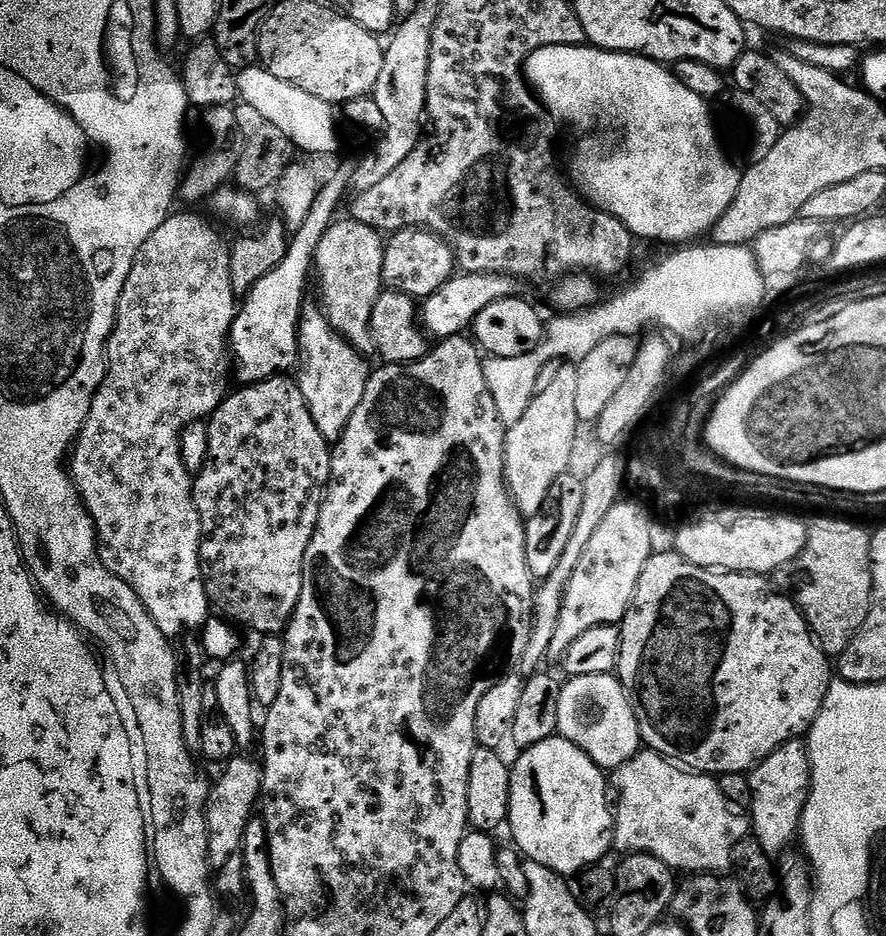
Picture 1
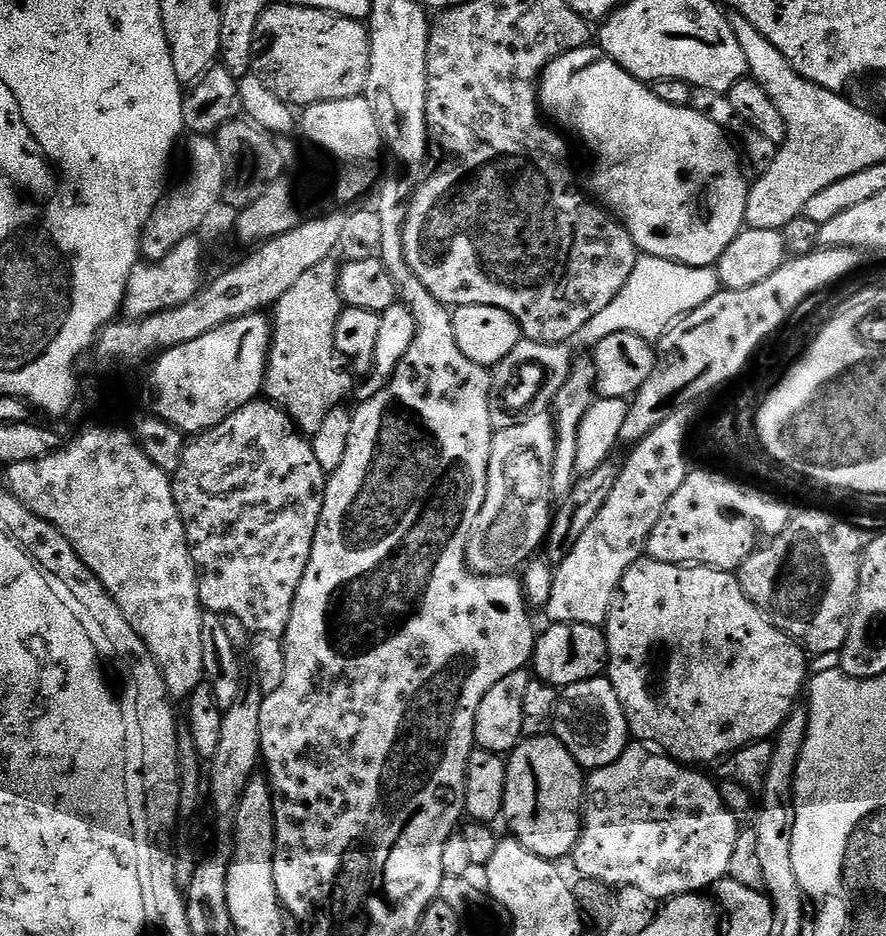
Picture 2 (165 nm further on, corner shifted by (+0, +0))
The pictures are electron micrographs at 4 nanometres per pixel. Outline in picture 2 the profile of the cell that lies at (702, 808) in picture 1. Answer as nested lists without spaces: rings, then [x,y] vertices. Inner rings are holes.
[[[640,742],[629,743],[628,749],[614,762],[610,762],[610,766],[591,769],[586,776],[586,803],[582,808],[580,841],[570,853],[570,861],[572,860],[573,866],[580,871],[579,875],[585,880],[597,880],[616,890],[637,888],[642,890],[642,894],[646,894],[653,902],[667,902],[673,896],[700,894],[711,889],[719,880],[725,879],[730,870],[730,857],[734,855],[734,842],[738,842],[742,828],[741,825],[736,825],[739,824],[737,817],[733,816],[731,810],[722,802],[717,781],[715,779],[712,781],[710,777],[703,776],[700,772],[703,771],[692,766],[685,766],[683,763],[673,760],[671,756],[661,754]]]

